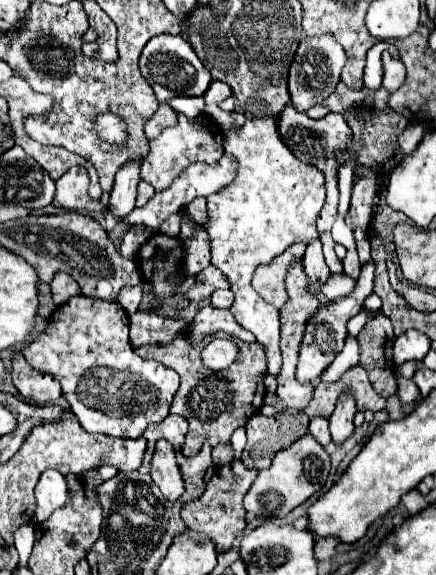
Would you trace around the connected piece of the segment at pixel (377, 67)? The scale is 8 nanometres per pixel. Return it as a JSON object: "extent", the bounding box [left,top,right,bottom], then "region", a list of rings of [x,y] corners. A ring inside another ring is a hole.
{"extent":[364,43,399,90],"region":[[[377,43],[368,51],[366,56],[366,65],[364,68],[364,85],[372,90],[376,90],[381,87],[383,78],[383,65],[381,55],[383,51],[389,51],[394,58],[399,57],[398,49],[395,49],[393,45],[389,43]]]}

